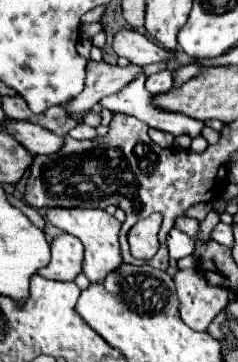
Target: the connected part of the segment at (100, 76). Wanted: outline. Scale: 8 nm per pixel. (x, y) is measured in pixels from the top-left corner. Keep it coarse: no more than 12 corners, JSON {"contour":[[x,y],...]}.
{"contour":[[89,61],[85,89],[65,109],[87,113],[143,69]]}

